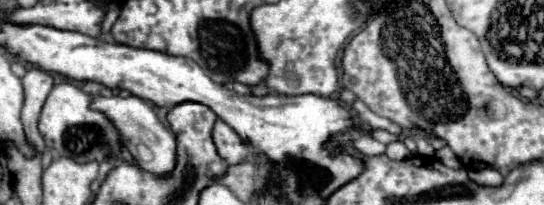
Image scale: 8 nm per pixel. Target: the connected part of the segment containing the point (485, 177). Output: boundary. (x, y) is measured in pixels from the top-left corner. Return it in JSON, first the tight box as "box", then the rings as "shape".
{"box":[470,169,504,187],"shape":[[[480,169],[480,171],[470,171],[470,179],[476,181],[478,185],[490,185],[490,187],[498,187],[504,177],[496,171],[496,169]]]}

